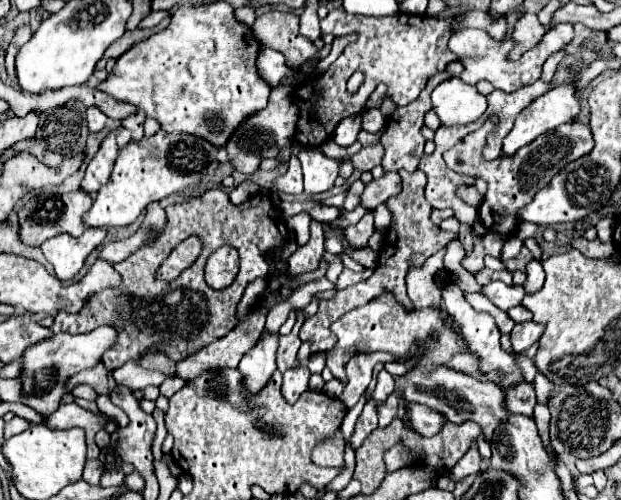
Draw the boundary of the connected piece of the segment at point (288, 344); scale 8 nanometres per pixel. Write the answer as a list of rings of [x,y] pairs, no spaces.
[[[302,310],[297,311],[297,322],[293,327],[293,332],[289,336],[279,336],[279,348],[277,348],[277,368],[279,372],[285,372],[287,368],[297,364],[297,352],[301,346],[299,332],[305,317]]]

